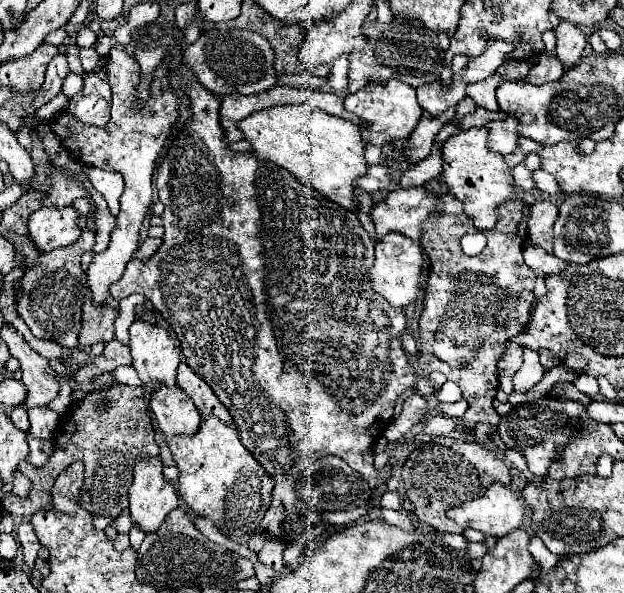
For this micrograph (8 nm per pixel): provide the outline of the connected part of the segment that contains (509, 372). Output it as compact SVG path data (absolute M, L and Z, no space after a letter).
M509 342L503 358L497 364L499 370L499 388L505 394L513 392L513 374L521 368L523 364L523 346L517 342Z

